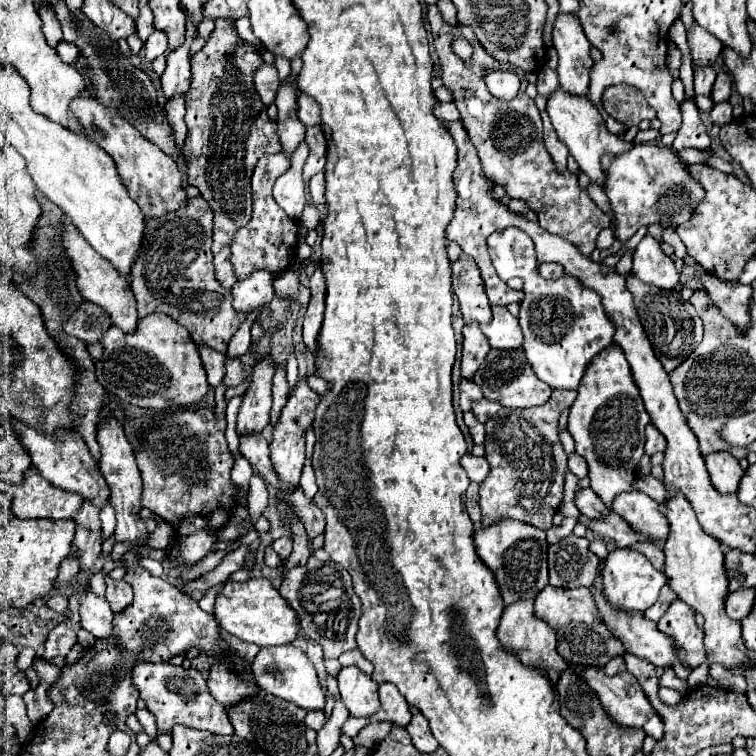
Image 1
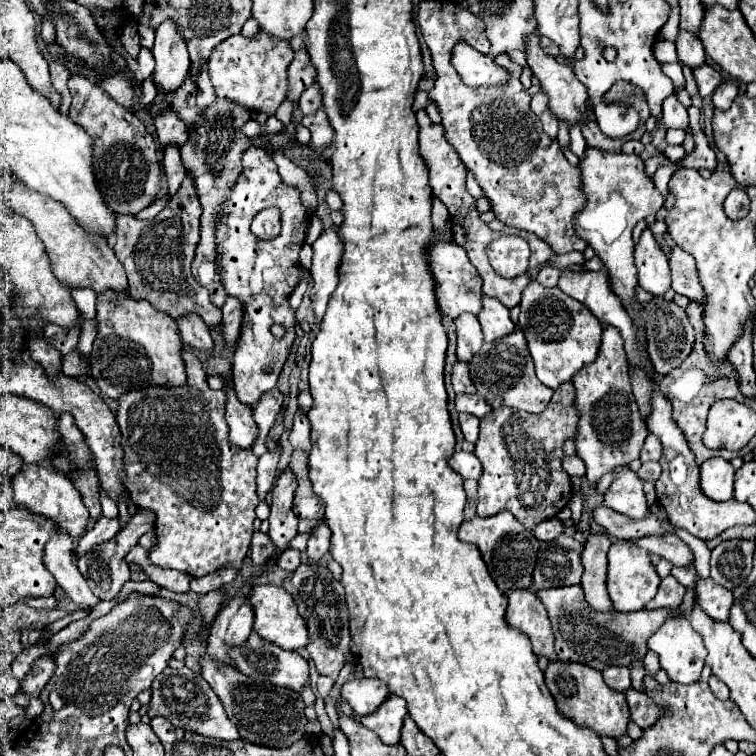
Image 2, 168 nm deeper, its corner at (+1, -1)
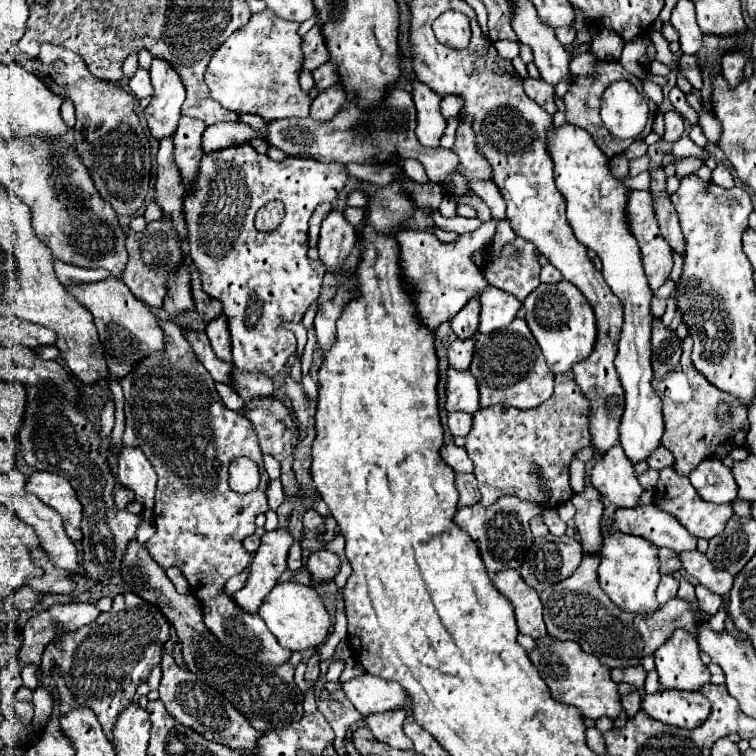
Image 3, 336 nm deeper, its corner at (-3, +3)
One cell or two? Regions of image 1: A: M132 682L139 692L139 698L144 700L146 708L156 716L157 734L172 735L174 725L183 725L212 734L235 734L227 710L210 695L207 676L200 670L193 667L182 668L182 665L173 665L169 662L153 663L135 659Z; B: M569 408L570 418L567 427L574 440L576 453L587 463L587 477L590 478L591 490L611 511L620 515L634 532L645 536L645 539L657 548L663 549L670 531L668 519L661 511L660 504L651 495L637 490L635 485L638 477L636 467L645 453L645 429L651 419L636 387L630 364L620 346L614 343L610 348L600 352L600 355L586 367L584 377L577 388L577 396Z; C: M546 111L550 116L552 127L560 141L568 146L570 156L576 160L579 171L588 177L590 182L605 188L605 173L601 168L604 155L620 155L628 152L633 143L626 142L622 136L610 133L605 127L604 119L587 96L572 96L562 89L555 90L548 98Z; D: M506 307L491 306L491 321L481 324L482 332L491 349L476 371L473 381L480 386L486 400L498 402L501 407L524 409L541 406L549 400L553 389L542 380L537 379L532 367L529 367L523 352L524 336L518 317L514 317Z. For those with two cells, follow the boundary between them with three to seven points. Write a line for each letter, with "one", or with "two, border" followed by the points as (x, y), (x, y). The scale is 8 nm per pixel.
A: one
B: two, border (637, 490), (622, 491), (612, 501), (610, 509)
C: one
D: two, border (491, 349), (507, 348), (522, 349)

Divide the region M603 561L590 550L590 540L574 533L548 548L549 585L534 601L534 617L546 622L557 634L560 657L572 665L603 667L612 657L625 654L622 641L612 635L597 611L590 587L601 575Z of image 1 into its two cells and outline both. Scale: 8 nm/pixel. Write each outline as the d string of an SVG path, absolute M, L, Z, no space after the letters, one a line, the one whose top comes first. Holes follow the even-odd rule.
M574 533L548 548L549 585L589 588L601 575L603 561L590 550L590 540Z
M547 585L534 601L534 617L546 622L557 634L560 643L560 657L572 665L603 667L612 657L625 654L622 641L612 635L597 611L589 588L560 588Z

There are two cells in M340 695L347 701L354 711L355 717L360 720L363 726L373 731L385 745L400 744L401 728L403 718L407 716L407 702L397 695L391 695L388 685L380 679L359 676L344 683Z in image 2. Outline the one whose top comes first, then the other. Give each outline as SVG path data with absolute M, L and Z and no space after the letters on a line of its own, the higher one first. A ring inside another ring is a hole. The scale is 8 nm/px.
M359 676L344 683L340 695L347 701L359 719L371 715L391 696L388 685L380 679Z
M391 695L379 706L377 711L360 717L359 720L385 745L398 745L400 744L401 728L403 728L403 718L407 714L407 702L397 695Z

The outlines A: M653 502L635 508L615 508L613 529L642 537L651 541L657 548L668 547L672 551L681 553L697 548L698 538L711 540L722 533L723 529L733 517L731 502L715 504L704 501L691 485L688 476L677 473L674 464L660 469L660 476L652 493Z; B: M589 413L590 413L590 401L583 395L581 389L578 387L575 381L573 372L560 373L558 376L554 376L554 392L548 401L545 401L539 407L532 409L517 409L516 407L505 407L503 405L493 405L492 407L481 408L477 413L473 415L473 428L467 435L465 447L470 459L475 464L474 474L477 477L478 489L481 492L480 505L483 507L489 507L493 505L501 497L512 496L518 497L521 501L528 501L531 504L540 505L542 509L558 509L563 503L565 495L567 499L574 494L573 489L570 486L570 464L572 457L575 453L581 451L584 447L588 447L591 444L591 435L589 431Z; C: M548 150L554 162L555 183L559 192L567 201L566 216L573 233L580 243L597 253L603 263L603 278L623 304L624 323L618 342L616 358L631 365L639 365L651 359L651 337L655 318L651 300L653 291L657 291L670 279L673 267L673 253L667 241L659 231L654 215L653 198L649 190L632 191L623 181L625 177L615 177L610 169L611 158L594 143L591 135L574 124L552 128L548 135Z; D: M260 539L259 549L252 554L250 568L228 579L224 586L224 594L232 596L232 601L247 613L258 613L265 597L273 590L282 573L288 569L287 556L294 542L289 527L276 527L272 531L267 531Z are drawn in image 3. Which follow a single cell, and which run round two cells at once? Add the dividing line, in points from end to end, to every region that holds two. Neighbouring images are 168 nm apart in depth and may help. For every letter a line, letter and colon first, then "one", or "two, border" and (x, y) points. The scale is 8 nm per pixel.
A: two, border (653, 502), (670, 513), (697, 538)
B: one
C: two, border (632, 191), (626, 203), (628, 225), (639, 247), (644, 275), (652, 291)
D: two, border (248, 570), (244, 585), (232, 596)

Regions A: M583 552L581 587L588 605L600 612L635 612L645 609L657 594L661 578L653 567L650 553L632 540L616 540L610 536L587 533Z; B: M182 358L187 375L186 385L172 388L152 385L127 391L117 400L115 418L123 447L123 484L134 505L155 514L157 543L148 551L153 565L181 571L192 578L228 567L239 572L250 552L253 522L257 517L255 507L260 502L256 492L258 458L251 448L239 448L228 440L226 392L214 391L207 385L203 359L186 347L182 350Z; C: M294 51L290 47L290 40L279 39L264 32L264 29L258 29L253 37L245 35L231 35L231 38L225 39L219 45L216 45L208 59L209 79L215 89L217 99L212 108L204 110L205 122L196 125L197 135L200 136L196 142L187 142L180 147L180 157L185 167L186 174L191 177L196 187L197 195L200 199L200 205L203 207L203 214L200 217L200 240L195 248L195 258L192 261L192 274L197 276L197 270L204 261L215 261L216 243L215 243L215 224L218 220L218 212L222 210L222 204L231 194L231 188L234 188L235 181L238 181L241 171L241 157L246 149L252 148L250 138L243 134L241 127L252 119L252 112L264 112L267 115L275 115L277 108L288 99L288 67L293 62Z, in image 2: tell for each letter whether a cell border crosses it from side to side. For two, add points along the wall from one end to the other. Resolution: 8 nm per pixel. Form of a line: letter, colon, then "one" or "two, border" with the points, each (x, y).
A: two, border (613, 539), (607, 551), (605, 588), (611, 607), (614, 610)
B: one
C: two, border (217, 98), (226, 98), (244, 106), (251, 112)

